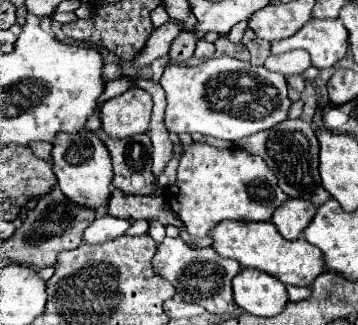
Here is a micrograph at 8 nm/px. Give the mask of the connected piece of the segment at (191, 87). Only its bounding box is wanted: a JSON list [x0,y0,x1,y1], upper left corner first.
[159,55,291,141]

